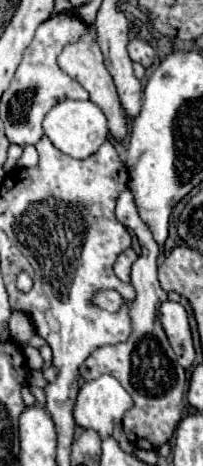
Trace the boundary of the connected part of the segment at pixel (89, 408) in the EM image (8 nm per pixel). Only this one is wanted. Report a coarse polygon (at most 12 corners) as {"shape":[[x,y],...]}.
{"shape":[[113,376],[79,388],[79,428],[111,436],[131,396]]}

